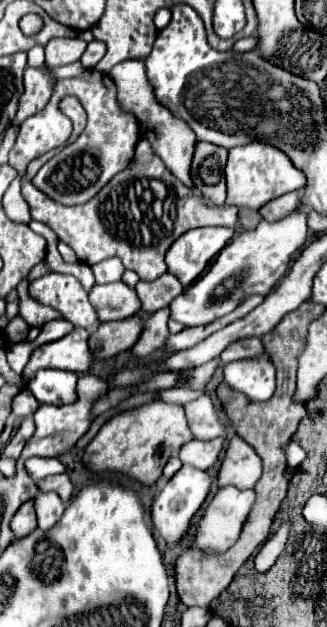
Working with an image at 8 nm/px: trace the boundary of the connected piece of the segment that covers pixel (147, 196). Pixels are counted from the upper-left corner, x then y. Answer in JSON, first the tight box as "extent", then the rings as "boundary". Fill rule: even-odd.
{"extent":[23,139,237,281],"boundary":[[[139,139],[129,167],[115,175],[91,201],[83,205],[59,205],[31,183],[37,167],[41,167],[45,161],[47,155],[29,163],[27,177],[23,181],[23,197],[31,207],[31,217],[49,225],[57,237],[75,251],[79,261],[93,263],[119,257],[127,269],[133,269],[141,277],[141,281],[153,281],[167,273],[165,253],[177,237],[195,227],[235,227],[237,223],[237,207],[205,207],[191,189],[179,185],[179,181],[175,181],[163,161],[155,155],[147,139]],[[151,179],[159,179],[167,185],[169,193],[163,201],[159,201],[151,191]]]}

